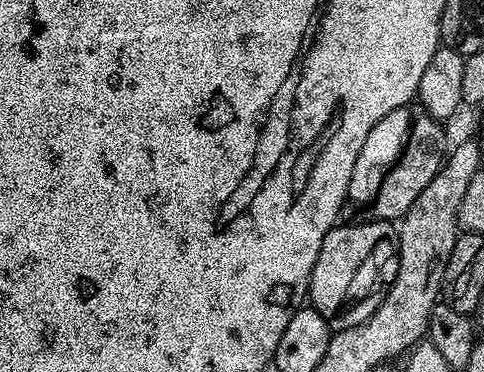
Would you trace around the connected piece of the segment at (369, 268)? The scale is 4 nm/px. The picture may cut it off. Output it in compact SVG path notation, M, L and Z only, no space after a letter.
M366 219L356 225L336 224L329 230L321 243L321 251L317 255L317 263L313 263L311 272L311 288L309 301L322 317L327 318L332 330L338 331L357 327L377 311L377 307L385 299L389 287L395 281L399 266L399 234L396 226L390 221Z

